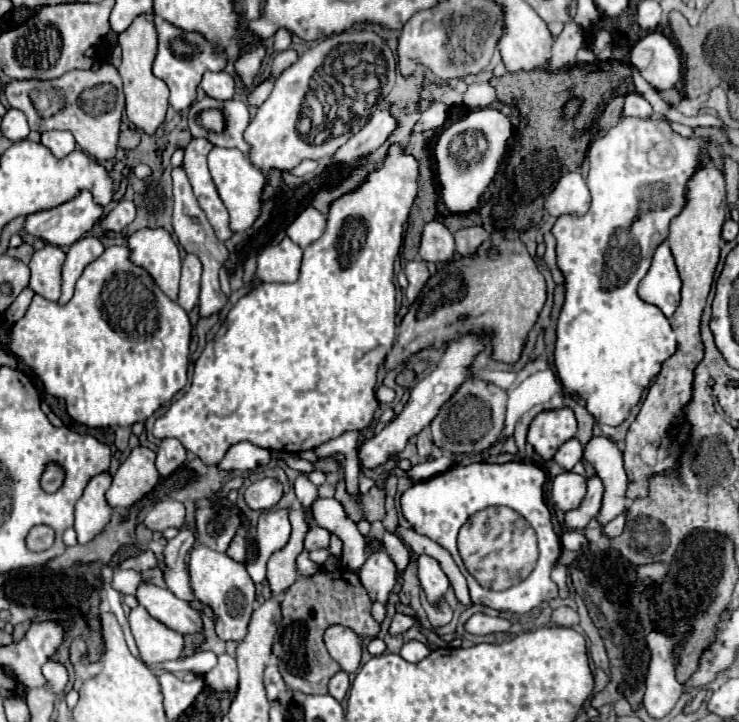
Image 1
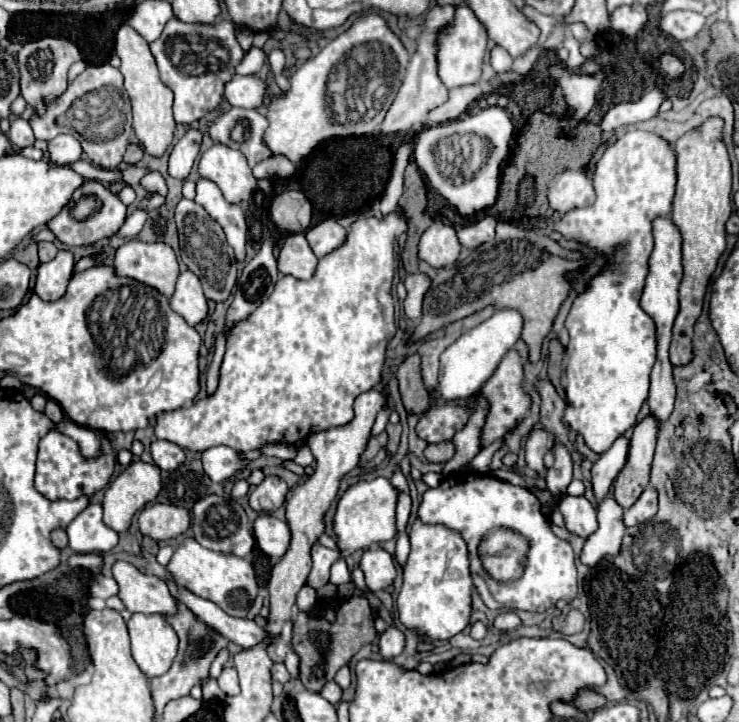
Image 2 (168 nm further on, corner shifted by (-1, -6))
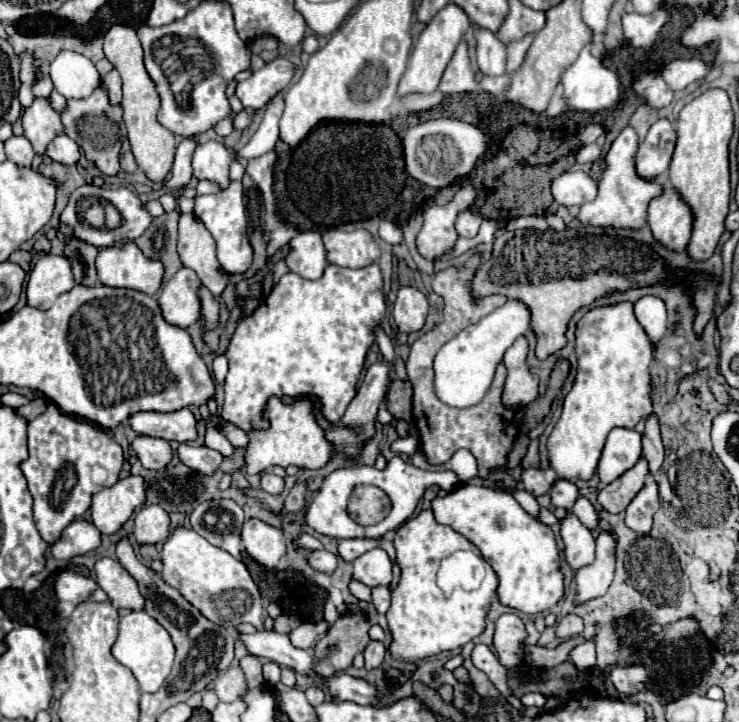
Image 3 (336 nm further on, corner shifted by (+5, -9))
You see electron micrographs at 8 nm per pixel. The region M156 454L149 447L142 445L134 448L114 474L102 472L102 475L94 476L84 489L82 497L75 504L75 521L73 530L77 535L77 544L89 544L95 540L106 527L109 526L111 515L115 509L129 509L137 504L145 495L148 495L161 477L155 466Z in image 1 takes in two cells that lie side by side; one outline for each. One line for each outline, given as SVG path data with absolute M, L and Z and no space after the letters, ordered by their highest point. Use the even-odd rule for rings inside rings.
M142 445L134 448L114 474L112 485L106 491L110 509L129 509L148 495L161 477L155 466L156 454Z
M108 471L94 476L75 504L75 521L72 528L77 535L77 544L89 544L109 526L114 510L110 509L105 495L111 485L112 476Z

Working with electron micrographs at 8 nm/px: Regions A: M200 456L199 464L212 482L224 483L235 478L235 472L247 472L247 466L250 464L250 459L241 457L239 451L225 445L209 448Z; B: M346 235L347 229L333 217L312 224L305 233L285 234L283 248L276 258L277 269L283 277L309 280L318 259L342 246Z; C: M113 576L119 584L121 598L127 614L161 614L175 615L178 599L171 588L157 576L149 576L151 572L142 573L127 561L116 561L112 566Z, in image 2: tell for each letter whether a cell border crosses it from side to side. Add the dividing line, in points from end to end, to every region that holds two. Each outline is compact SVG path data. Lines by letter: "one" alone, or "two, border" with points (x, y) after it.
A: one
B: two, border (304, 233), (304, 238), (309, 247), (318, 258)
C: one

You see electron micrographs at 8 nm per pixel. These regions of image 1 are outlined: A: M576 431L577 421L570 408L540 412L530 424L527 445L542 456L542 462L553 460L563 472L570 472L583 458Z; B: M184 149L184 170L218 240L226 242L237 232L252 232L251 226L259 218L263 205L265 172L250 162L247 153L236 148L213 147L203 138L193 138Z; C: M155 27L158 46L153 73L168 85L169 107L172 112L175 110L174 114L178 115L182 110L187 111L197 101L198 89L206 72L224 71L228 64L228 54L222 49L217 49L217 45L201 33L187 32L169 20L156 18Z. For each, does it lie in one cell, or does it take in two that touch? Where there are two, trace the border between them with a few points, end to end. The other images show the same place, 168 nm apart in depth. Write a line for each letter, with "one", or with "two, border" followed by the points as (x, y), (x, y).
A: two, border (575, 437), (568, 439), (557, 450), (553, 459)
B: two, border (213, 147), (207, 153), (207, 168), (217, 194), (227, 209), (229, 228), (234, 233)
C: one

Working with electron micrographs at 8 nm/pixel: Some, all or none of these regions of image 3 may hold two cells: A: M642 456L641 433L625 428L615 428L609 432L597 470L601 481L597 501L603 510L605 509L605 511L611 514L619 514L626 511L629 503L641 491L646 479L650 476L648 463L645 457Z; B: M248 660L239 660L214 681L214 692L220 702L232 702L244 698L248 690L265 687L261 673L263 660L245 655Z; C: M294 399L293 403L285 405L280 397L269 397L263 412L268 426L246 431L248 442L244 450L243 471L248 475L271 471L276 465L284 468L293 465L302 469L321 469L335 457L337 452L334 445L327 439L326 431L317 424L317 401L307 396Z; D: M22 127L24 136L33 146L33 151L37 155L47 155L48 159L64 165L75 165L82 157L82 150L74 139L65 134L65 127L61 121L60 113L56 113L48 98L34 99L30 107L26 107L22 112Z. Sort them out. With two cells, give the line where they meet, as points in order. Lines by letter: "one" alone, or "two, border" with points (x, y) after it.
A: two, border (641, 455), (633, 466), (601, 487)
B: two, border (236, 663), (244, 674), (248, 689)
C: one
D: two, border (64, 134), (58, 134), (48, 143), (45, 150), (46, 154)

